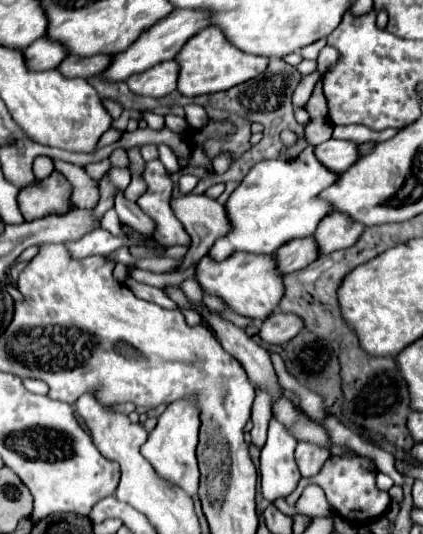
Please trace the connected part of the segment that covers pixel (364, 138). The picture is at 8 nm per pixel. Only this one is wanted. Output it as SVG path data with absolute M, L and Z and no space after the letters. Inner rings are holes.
M335 126L333 130L333 138L345 138L345 140L351 140L351 142L385 142L389 140L391 136L395 136L397 132L401 130L395 130L395 128L389 128L389 130L383 130L383 132L375 132L375 130L369 130L365 126Z

